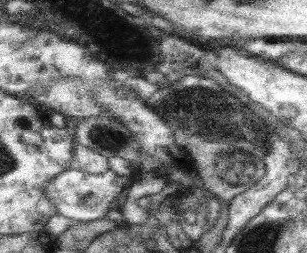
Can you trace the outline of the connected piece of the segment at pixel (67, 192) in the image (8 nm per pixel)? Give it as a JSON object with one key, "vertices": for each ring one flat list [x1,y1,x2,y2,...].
{"vertices":[[72,167,56,175,50,183,46,183,42,194,48,197,55,212,60,216,72,220,73,224,88,223,103,219,110,210,121,212,130,185,132,176,129,175,118,176,111,170,106,170,102,174,84,174]]}

